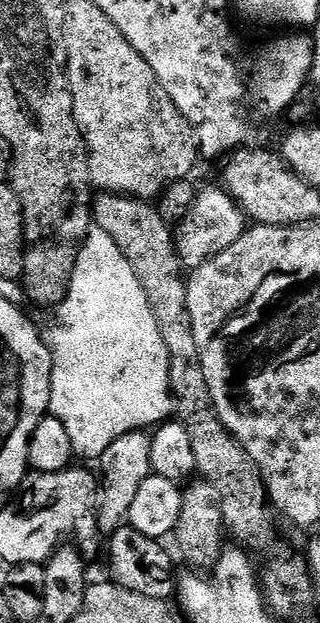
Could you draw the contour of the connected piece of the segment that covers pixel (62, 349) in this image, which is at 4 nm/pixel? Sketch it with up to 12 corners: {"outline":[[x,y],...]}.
{"outline":[[85,238],[48,406],[92,462],[174,412],[169,356],[114,238]]}

